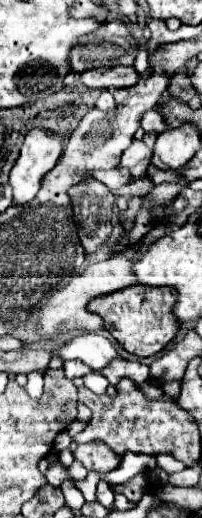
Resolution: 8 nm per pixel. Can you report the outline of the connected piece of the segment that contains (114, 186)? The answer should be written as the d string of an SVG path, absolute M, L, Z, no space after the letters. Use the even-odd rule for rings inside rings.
M116 167L112 171L96 171L94 177L98 181L102 181L104 185L108 185L108 189L112 189L112 191L120 191L124 185L134 181L132 175L128 173L128 169L120 169L120 167Z

